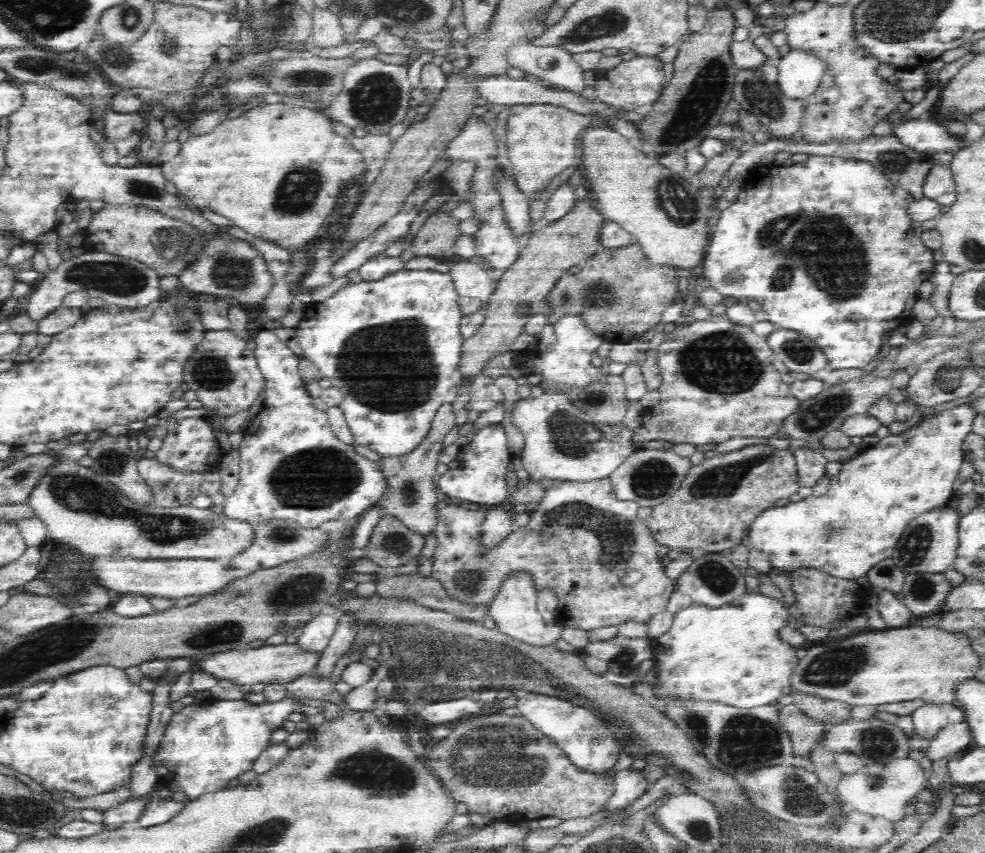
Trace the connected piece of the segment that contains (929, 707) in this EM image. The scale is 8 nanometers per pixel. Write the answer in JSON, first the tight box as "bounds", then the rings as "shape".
{"bounds":[911,704,965,741],"shape":[[[928,704],[917,708],[911,714],[914,732],[920,738],[930,741],[947,724],[956,724],[965,720],[962,708],[950,704]]]}

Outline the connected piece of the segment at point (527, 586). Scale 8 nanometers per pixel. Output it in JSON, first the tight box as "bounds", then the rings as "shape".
{"bounds":[489,574,563,645],"shape":[[[512,574],[504,580],[498,596],[489,605],[489,615],[495,622],[495,628],[501,634],[532,645],[554,645],[561,637],[563,625],[546,624],[537,612],[537,590],[527,574]]]}

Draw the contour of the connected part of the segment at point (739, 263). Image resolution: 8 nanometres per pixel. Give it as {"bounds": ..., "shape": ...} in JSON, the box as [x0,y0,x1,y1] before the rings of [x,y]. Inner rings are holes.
{"bounds":[701,156,936,371],"shape":[[[810,156],[804,162],[794,162],[788,166],[773,165],[769,167],[765,175],[758,176],[750,186],[746,187],[746,190],[744,188],[728,208],[721,210],[717,225],[709,240],[703,269],[701,269],[702,276],[708,278],[709,286],[718,290],[722,296],[736,298],[736,300],[742,298],[742,301],[749,298],[756,300],[762,306],[760,316],[772,322],[775,327],[795,331],[814,340],[827,354],[830,371],[853,368],[861,370],[878,356],[884,345],[883,335],[906,325],[911,319],[910,310],[914,304],[919,303],[916,290],[922,282],[929,280],[936,266],[932,250],[924,246],[920,235],[912,233],[914,223],[908,216],[907,208],[914,201],[914,196],[910,191],[896,187],[870,161],[854,159],[854,157]],[[852,314],[860,317],[861,320],[848,320],[847,317]]]}

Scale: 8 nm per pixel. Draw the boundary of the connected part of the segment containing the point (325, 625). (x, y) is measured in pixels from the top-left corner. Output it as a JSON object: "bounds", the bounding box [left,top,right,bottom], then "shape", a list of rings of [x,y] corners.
{"bounds":[295,614,339,654],"shape":[[[319,614],[302,626],[302,634],[295,643],[304,652],[320,654],[330,642],[339,621],[334,616]]]}

